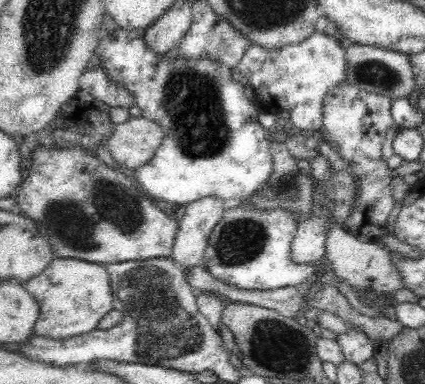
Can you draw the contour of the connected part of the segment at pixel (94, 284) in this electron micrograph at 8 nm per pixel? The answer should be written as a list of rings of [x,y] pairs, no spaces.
[[[74,258],[53,260],[41,276],[35,276],[35,280],[29,280],[27,284],[27,290],[41,308],[35,335],[67,340],[98,329],[99,322],[114,309],[109,278],[109,273],[95,263]]]

